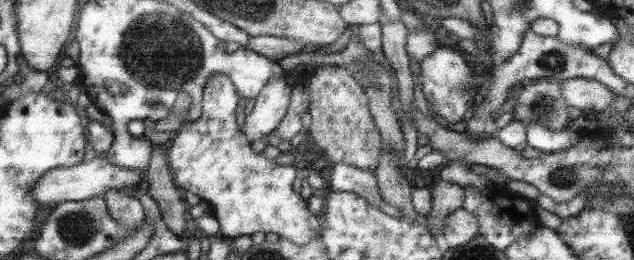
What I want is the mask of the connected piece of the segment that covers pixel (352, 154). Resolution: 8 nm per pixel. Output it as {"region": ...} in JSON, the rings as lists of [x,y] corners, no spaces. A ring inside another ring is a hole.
{"region":[[[336,65],[314,66],[312,73],[301,78],[304,79],[304,84],[310,86],[308,113],[312,119],[307,132],[312,141],[332,163],[348,163],[375,172],[382,150],[382,137],[370,113],[368,94],[364,87],[352,77],[350,70]]]}

